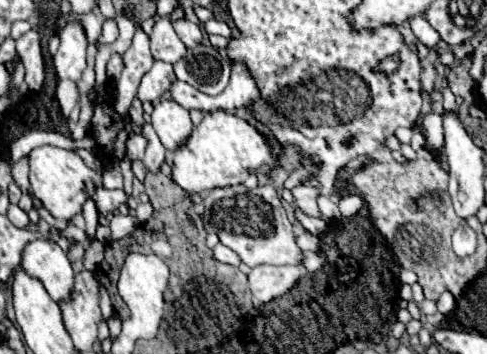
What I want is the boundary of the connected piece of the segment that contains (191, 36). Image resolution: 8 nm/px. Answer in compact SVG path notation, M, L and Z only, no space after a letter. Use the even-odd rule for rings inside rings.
M180 18L180 20L172 20L172 26L178 34L178 38L184 42L184 46L198 46L204 38L202 30L198 24L190 22L188 18Z

